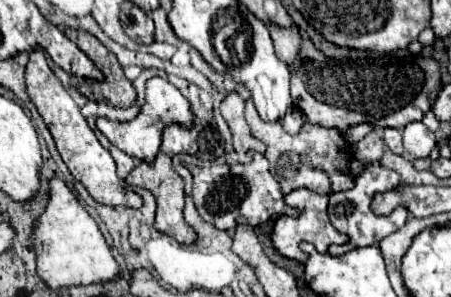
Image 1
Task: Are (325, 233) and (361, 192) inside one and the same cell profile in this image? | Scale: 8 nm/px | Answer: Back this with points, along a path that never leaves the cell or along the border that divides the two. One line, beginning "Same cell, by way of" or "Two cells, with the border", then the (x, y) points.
Two cells, with the border (327, 252), (330, 245), (348, 242), (348, 236), (340, 233), (332, 225), (328, 217), (328, 193)

